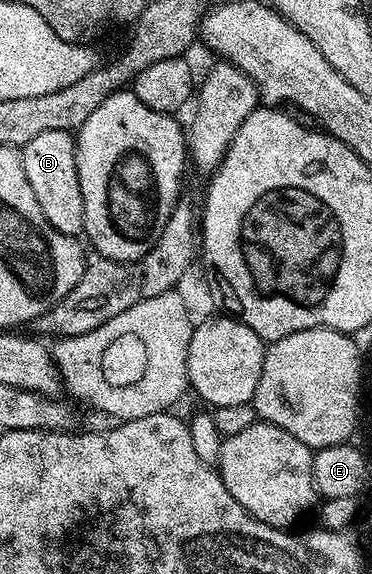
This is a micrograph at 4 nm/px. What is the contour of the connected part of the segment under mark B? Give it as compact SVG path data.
M46 130L46 134L38 134L38 138L30 138L30 142L24 144L20 157L26 182L30 182L30 190L34 190L38 210L42 210L44 220L50 222L52 231L79 237L84 231L84 199L82 186L78 182L73 133Z

